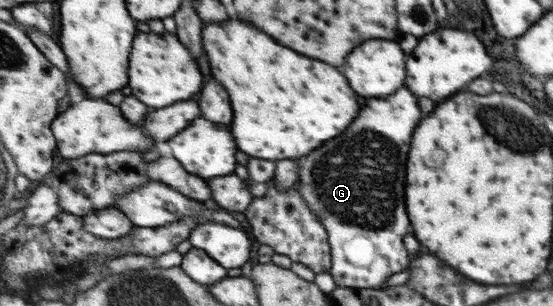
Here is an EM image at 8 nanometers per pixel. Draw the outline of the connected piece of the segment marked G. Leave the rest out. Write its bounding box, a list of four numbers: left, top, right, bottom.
[298,88,420,289]

